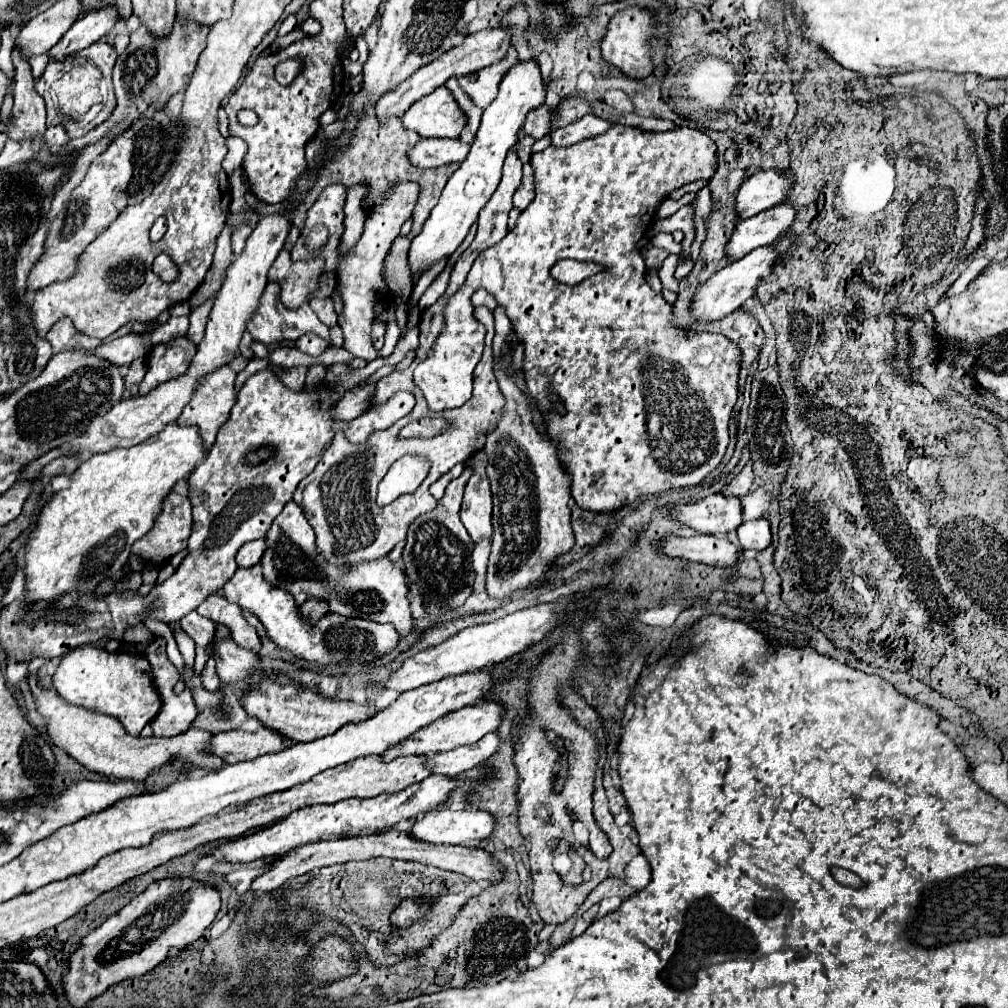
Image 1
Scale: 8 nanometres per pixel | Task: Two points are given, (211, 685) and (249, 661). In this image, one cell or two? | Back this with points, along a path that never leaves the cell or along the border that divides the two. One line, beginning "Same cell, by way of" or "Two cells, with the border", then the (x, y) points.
Two cells, with the border (212, 643), (214, 644), (213, 652), (216, 660), (217, 674), (220, 676), (222, 684)

